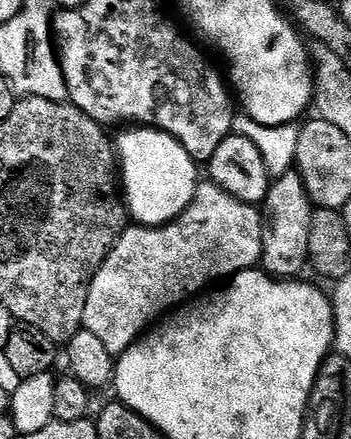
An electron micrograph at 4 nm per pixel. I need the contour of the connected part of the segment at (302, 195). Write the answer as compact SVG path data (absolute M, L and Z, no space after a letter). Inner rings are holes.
M288 171L271 183L262 218L261 271L275 278L298 278L303 275L302 271L307 271L310 258L308 234L312 234L315 207L297 171Z

